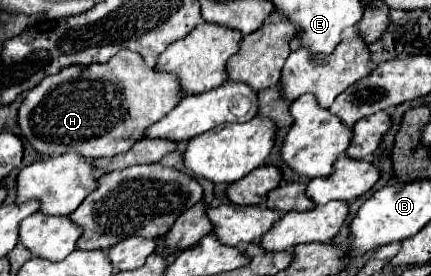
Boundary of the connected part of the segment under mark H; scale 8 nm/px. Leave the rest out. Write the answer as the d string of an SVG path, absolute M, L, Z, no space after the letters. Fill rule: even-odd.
M119 50L105 64L69 66L55 76L43 78L21 102L17 124L39 154L61 156L75 152L87 160L117 156L177 106L179 90L173 74L153 74L153 66L139 54Z

